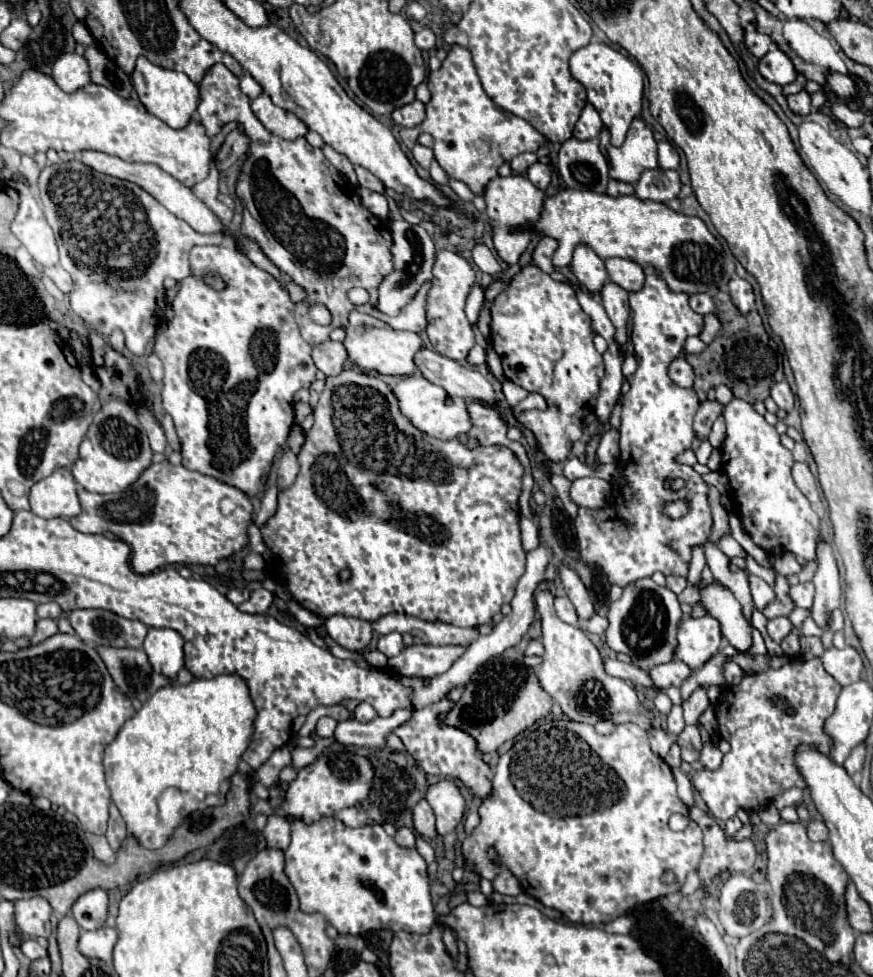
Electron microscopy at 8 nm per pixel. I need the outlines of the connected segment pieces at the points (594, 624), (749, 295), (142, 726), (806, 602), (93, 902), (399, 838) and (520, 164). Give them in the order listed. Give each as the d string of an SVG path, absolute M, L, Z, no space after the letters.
M594 614L594 616L586 622L586 630L592 632L592 634L598 634L598 636L602 636L602 634L606 632L606 628L608 628L608 620L606 620L604 616L598 616L598 614Z
M734 276L728 284L730 288L730 296L732 296L732 302L734 306L738 306L738 310L742 314L750 312L752 306L754 306L754 292L752 292L752 286L748 280L740 278L740 276Z
M226 674L210 680L192 680L186 686L164 686L134 714L134 718L126 720L116 740L106 746L104 770L108 788L114 794L114 804L126 822L128 834L134 836L140 846L150 850L162 848L170 838L170 832L174 832L190 812L206 810L226 800L240 756L250 744L254 716L256 710L246 682L236 674Z
M806 582L806 584L796 584L790 588L790 596L796 602L796 606L800 608L810 608L812 600L814 600L814 584Z
M90 890L82 894L74 906L72 906L72 916L84 930L96 930L106 924L106 914L108 914L108 894L104 890Z
M408 828L396 830L394 840L396 840L396 844L398 844L400 848L414 848L414 844L416 844L416 836L414 836L414 832L408 830Z
M524 152L524 154L514 156L514 160L510 160L510 166L512 166L512 170L514 170L516 174L524 174L524 172L528 170L528 166L534 164L536 160L538 160L536 154L532 154L532 152Z

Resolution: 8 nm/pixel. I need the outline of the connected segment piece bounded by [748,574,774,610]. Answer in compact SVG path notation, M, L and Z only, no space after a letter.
M748 574L748 576L750 576L750 590L752 590L754 604L758 610L764 610L764 606L774 600L774 590L762 578L758 578L754 574Z

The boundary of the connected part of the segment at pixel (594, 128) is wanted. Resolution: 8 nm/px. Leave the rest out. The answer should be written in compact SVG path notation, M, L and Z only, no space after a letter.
M588 102L574 126L574 136L578 140L588 140L588 138L596 138L600 130L602 130L602 118L598 116L598 112L594 112L594 108L590 108Z

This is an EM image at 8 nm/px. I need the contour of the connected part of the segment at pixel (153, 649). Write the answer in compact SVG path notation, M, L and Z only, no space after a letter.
M148 628L144 650L156 672L162 672L172 682L184 668L184 640L170 628Z

